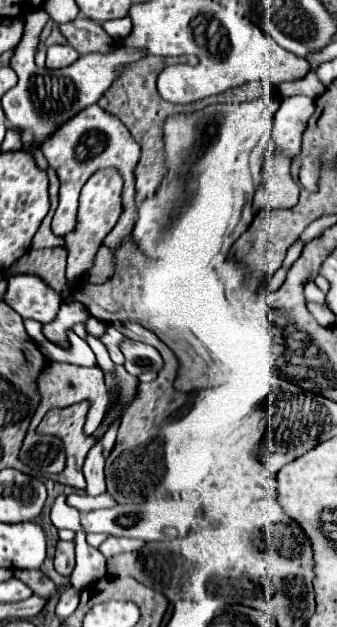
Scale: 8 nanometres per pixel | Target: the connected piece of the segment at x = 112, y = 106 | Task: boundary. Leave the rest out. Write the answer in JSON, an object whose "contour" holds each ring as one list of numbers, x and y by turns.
{"contour":[[151,56,151,58,141,58,137,62,133,62,133,66,125,66,121,68,121,74,117,78,117,82,113,82,113,86,99,98,99,106,113,114,115,118,119,118,127,130,133,134,135,142,141,146,141,158,137,162,137,168,135,168,135,180,137,180,137,204,153,194,163,178,165,178,165,164,163,164,163,144,161,144,161,124,163,120,173,114,173,112,193,112,193,110,199,110,203,108,205,104,213,104,213,102,243,102,243,100,249,100,249,98,255,98,259,94,271,94,271,84,263,82,263,84,243,84,243,86,237,86,233,88,233,94,231,98,203,98,201,102,191,102,189,106,179,106,179,104,171,104,171,102,165,102,157,88,155,88,155,80,157,80,157,74,169,66,169,64,181,64,181,58,161,58,161,56]]}

